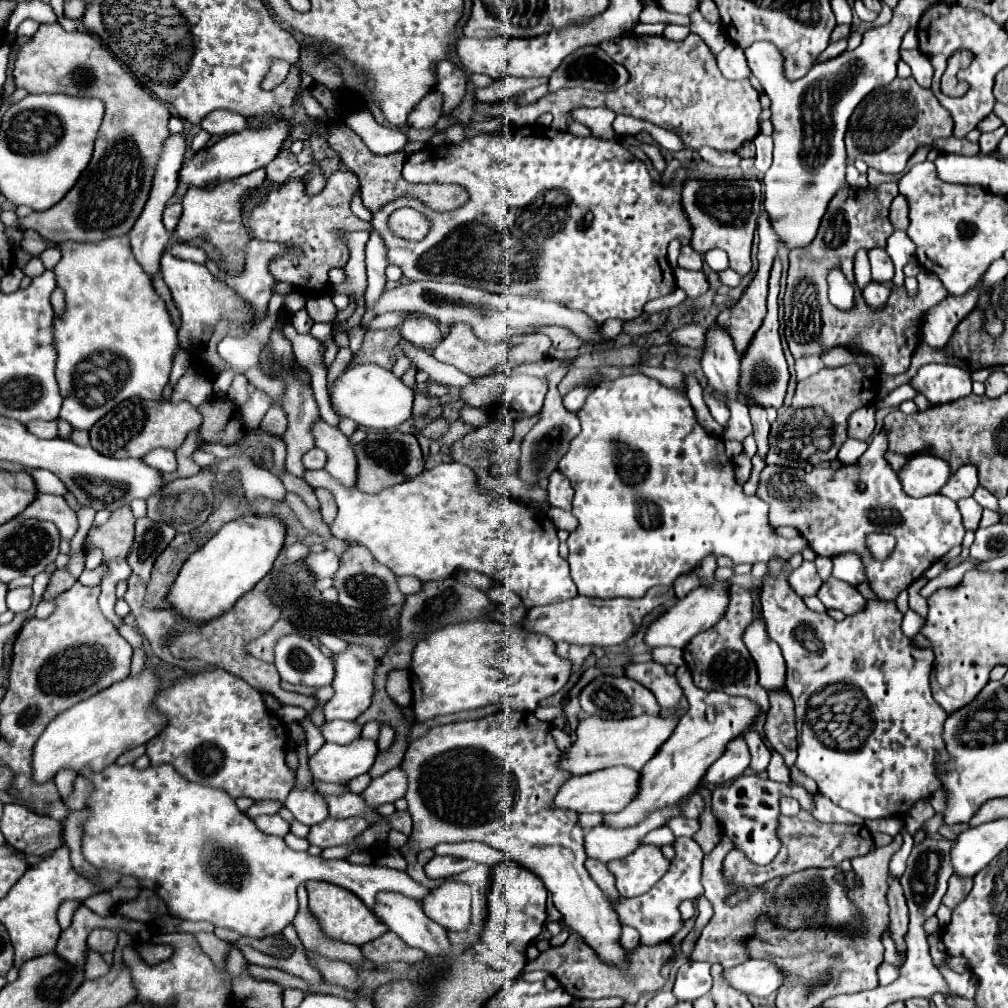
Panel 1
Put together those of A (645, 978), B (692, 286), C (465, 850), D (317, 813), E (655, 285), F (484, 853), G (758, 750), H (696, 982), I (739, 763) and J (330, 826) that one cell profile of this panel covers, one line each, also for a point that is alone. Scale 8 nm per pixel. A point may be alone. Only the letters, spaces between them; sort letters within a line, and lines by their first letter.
A
B
C F
D
E
G
H
I
J

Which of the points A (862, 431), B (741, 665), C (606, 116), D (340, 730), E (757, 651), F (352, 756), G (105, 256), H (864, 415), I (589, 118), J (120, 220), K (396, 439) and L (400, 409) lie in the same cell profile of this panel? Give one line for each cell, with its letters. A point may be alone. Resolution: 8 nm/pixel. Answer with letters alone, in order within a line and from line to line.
A H
B
C I
D
E
F
G
J
K
L

